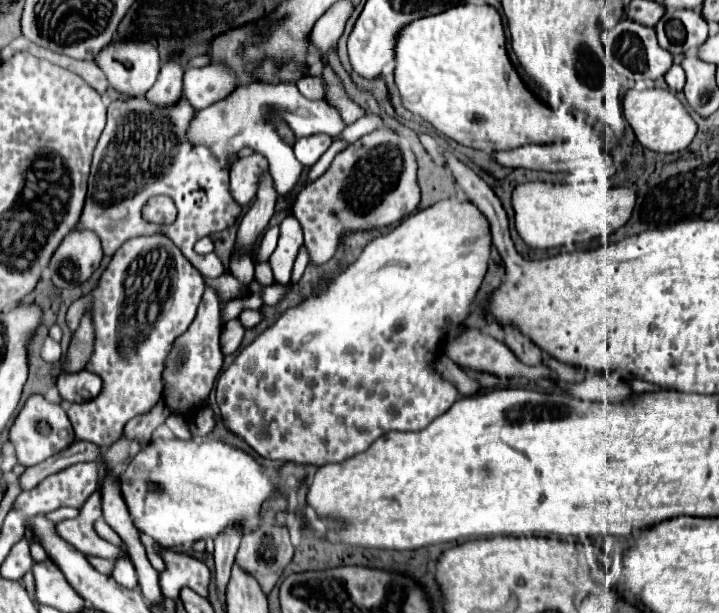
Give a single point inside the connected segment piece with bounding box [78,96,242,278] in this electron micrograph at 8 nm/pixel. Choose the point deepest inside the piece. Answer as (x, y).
(143, 151)

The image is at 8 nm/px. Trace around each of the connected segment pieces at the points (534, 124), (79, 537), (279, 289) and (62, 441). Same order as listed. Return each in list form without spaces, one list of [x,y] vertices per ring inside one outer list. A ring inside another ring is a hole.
[[[464,4],[464,6],[454,6],[446,12],[440,12],[436,16],[426,16],[426,18],[420,18],[412,24],[408,24],[400,36],[398,36],[398,46],[396,46],[396,70],[394,70],[394,76],[396,76],[396,84],[398,84],[398,90],[400,90],[400,96],[402,96],[402,102],[404,106],[422,116],[426,122],[430,122],[440,134],[456,140],[458,144],[462,146],[470,146],[470,148],[476,148],[476,150],[484,150],[484,152],[500,152],[500,150],[512,150],[512,148],[520,148],[524,144],[554,144],[554,142],[564,142],[568,140],[568,120],[574,122],[574,116],[564,116],[556,112],[556,108],[544,104],[542,100],[538,100],[534,96],[534,92],[524,84],[524,80],[520,78],[518,70],[514,68],[514,64],[510,62],[508,58],[508,52],[506,52],[506,34],[504,34],[504,24],[502,24],[502,16],[496,12],[494,6],[474,6],[474,4]]]
[[[100,488],[90,496],[90,500],[82,506],[82,512],[74,520],[58,522],[58,534],[68,540],[72,546],[76,546],[80,552],[88,556],[100,556],[100,558],[116,558],[120,554],[118,546],[102,540],[94,532],[94,520],[102,518],[100,508]]]
[[[272,284],[272,286],[268,286],[268,288],[264,288],[264,304],[266,306],[274,306],[274,304],[278,304],[280,300],[282,300],[282,296],[286,294],[286,290],[288,288],[292,288],[292,284],[288,284],[288,286],[278,286],[278,284]]]
[[[32,394],[28,396],[24,408],[20,410],[20,414],[16,416],[14,424],[8,430],[8,440],[12,442],[14,450],[16,450],[16,460],[22,466],[36,466],[42,460],[50,458],[52,454],[68,448],[74,442],[74,430],[72,424],[66,416],[66,410],[62,404],[54,404],[48,402],[42,394]]]

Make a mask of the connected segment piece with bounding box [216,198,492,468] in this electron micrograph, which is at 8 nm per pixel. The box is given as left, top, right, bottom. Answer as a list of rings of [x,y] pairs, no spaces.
[[[448,198],[440,200],[434,206],[420,210],[416,214],[410,214],[400,226],[390,230],[388,234],[382,234],[374,238],[360,254],[356,262],[352,262],[336,280],[332,280],[330,288],[316,298],[306,298],[304,302],[288,308],[286,312],[280,314],[280,318],[266,328],[250,346],[246,346],[234,364],[220,376],[218,386],[216,386],[216,400],[222,412],[222,422],[224,426],[244,438],[262,458],[268,460],[294,460],[300,464],[310,464],[310,466],[324,466],[330,462],[342,462],[358,452],[364,452],[376,438],[390,430],[422,430],[428,426],[434,418],[444,414],[458,398],[460,394],[456,388],[442,380],[438,372],[430,366],[430,362],[440,354],[438,344],[442,334],[446,332],[448,324],[462,324],[464,318],[468,316],[470,304],[474,302],[474,296],[484,280],[484,274],[490,264],[490,250],[492,250],[492,236],[490,236],[490,224],[484,214],[478,212],[476,204],[472,204],[468,198],[458,200],[458,198]]]

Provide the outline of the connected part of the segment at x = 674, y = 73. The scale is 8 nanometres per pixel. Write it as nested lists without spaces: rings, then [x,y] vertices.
[[[674,64],[674,66],[670,68],[670,72],[666,74],[666,84],[670,86],[670,90],[680,92],[680,90],[684,88],[684,82],[686,82],[686,78],[684,78],[682,66],[680,66],[680,64]]]

